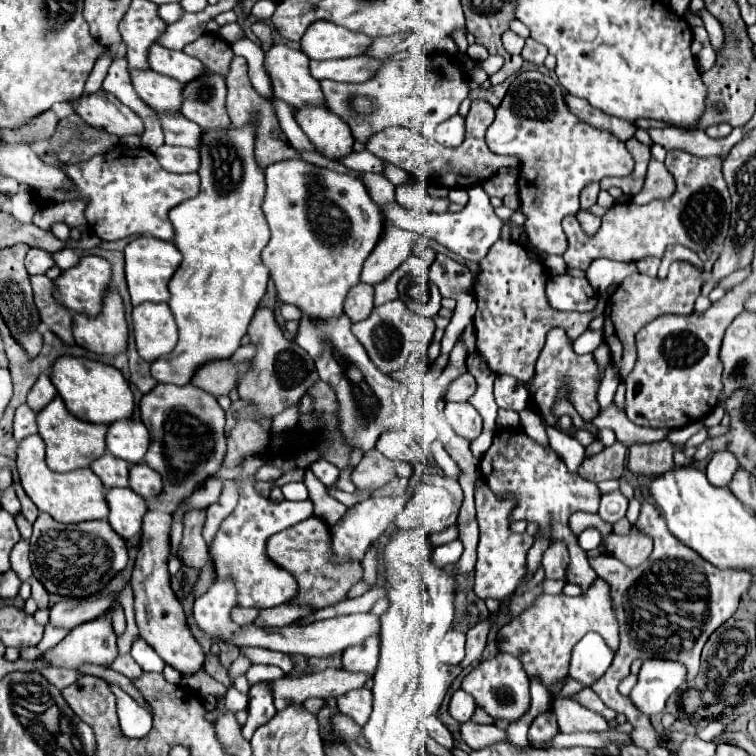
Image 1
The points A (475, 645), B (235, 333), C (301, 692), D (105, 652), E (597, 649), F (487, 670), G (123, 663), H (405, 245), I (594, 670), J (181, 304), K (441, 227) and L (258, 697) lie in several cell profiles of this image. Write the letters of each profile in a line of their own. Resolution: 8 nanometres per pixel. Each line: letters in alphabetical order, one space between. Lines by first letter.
A
B J
C
D
E I
F
G
H
K
L

